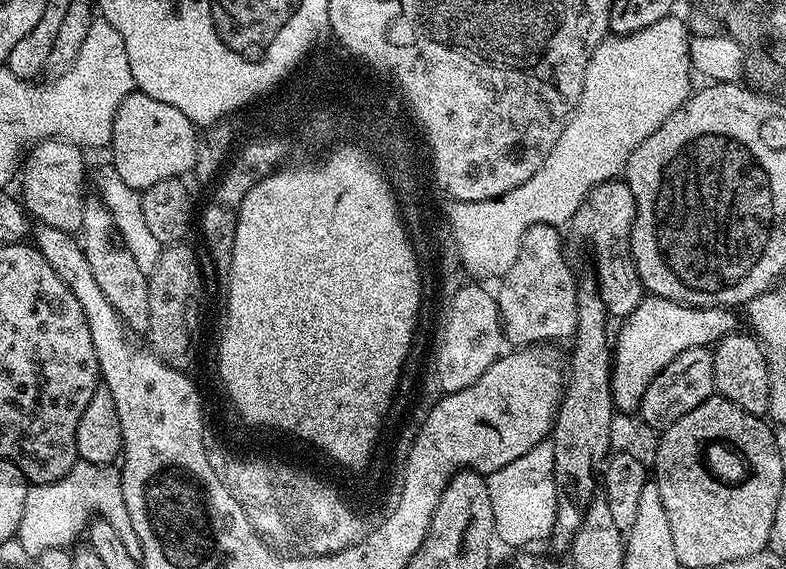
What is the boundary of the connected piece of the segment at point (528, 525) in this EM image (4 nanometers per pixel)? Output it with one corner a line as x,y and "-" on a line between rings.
551,439
543,440
534,450
526,450
522,458
514,458
510,466
487,473
490,506
494,506
494,536
497,541
520,548
535,540
547,541
552,535
556,517
554,490
554,446

